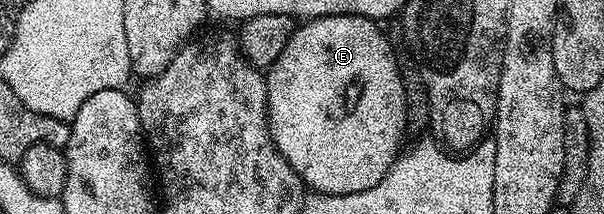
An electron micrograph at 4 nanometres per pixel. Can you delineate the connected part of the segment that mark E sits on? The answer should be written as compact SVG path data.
M363 16L308 19L296 27L280 56L266 69L267 122L271 125L271 140L312 193L344 196L369 190L385 178L404 147L403 134L408 131L405 90L393 44L383 37L379 28L382 27L376 21Z

